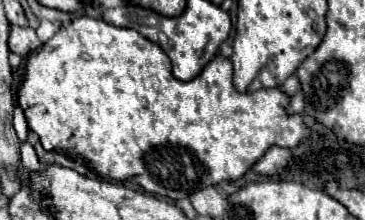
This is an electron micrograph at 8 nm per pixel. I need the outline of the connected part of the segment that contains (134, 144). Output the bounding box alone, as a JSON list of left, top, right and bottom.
[16,16,308,200]

